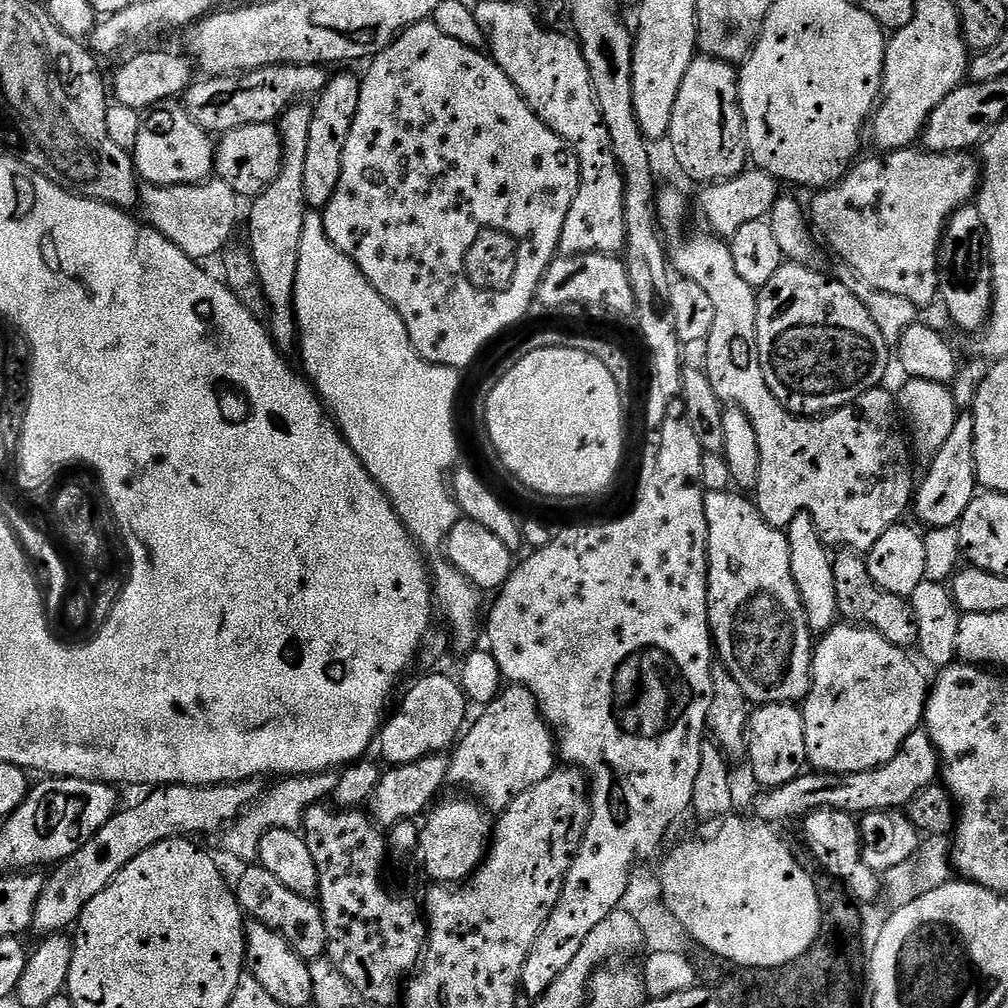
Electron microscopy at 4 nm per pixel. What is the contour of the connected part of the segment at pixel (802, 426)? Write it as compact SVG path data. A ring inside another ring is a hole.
M707 231L704 232L698 233L697 236L688 236L685 240L678 241L676 249L671 249L670 264L675 271L676 268L680 271L677 273L683 279L690 282L698 282L698 286L702 286L702 290L706 290L706 294L710 294L710 298L714 301L714 330L710 330L706 341L708 357L702 361L702 367L707 372L710 378L710 386L714 386L714 394L718 394L721 404L741 408L750 418L750 422L754 422L754 434L758 434L758 450L760 451L760 480L754 489L756 509L760 511L762 518L766 518L766 522L770 522L770 526L781 530L787 529L788 523L799 512L808 512L812 515L813 520L815 520L816 528L820 531L820 537L823 538L825 545L833 546L832 544L840 544L836 546L844 550L855 550L861 554L868 553L874 546L874 542L878 542L878 538L882 538L882 534L886 534L886 530L890 530L890 526L901 523L905 519L904 511L907 508L909 511L910 505L914 500L914 480L912 484L912 460L914 461L914 456L910 451L910 440L906 435L906 428L902 423L901 413L898 411L897 397L893 393L891 396L886 390L887 387L881 386L879 388L872 388L868 392L863 392L856 399L854 406L838 408L836 411L827 413L819 418L801 418L793 416L792 413L786 411L780 405L779 395L772 392L770 386L766 386L766 378L762 374L762 362L758 354L758 322L756 321L757 289L750 287L739 276L738 269L734 266L734 254L731 247L721 237L715 234L709 234Z

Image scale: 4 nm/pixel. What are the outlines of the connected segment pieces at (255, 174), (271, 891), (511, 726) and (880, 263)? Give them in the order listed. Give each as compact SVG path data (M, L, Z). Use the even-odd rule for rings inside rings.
M275 123L247 124L223 133L215 141L215 175L230 186L240 198L255 198L274 182L282 166L284 147Z
M248 866L240 876L240 881L235 881L234 891L236 900L240 903L241 909L251 919L266 925L274 930L303 958L309 962L321 959L328 951L328 939L326 938L326 922L320 913L320 905L316 900L307 900L294 890L282 886L270 870L259 866Z
M521 684L501 687L500 693L486 705L483 705L480 717L471 721L470 727L461 735L448 761L447 783L456 788L465 788L471 799L479 802L489 813L503 812L522 790L530 790L530 786L538 786L550 773L558 767L558 741L554 729L540 712L538 702L530 690Z
M913 146L903 148L897 152L880 152L876 156L865 155L857 159L848 173L836 183L828 185L827 188L817 191L812 200L812 210L810 206L810 224L818 233L819 239L825 244L828 243L834 251L840 255L839 259L843 263L849 264L857 271L857 274L876 291L884 291L886 294L897 295L898 298L906 298L913 309L928 308L933 303L937 303L940 295L940 243L944 237L944 227L947 226L951 216L963 207L964 204L973 203L977 195L980 181L982 179L982 164L971 151L966 152L925 152L923 147Z

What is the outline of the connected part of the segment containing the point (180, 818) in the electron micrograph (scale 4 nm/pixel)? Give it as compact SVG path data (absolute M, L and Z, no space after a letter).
M259 779L239 780L236 784L210 784L206 788L193 788L191 784L170 784L149 791L152 793L145 800L138 801L133 808L121 807L109 818L106 826L102 826L98 834L94 834L94 838L90 838L90 842L82 846L82 850L70 854L70 858L60 861L51 869L52 874L47 875L44 889L38 898L38 906L34 906L31 931L37 932L37 937L43 938L71 929L79 921L82 910L87 904L95 896L102 894L102 890L106 890L106 886L110 886L110 882L116 875L126 870L126 866L130 866L130 862L134 862L134 858L138 858L142 850L150 850L150 846L163 840L195 837L195 832L217 831L216 833L219 833L260 799L262 795L260 784Z

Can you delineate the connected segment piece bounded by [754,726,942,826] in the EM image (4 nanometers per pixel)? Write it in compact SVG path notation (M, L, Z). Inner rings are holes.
M921 726L905 738L898 754L894 754L890 762L858 774L830 776L827 772L816 772L799 776L794 782L781 788L761 791L754 805L754 812L757 812L755 815L761 821L776 826L779 825L779 820L792 820L795 816L803 818L819 808L837 808L839 812L853 814L904 810L914 798L914 794L937 783L941 768L940 753L937 752L928 729Z

